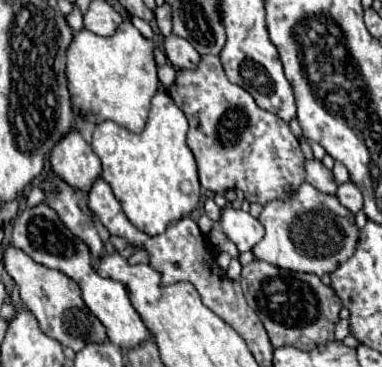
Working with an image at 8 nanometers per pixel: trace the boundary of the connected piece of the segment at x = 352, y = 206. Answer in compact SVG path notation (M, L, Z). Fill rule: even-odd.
M352 181L340 185L338 191L336 191L336 197L340 199L340 203L342 203L352 215L356 215L356 213L362 209L362 193L358 191L358 187L356 187Z

